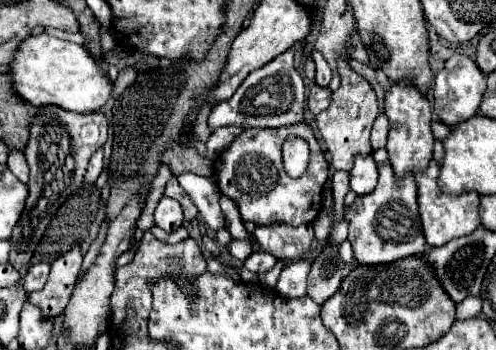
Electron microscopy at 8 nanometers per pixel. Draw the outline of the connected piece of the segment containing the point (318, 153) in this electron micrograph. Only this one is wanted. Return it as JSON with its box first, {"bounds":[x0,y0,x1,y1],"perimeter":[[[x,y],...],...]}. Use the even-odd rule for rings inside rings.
{"bounds":[215,123,329,225],"perimeter":[[[299,123],[293,127],[281,127],[281,129],[245,129],[227,151],[223,151],[215,167],[215,179],[217,187],[223,195],[235,201],[239,215],[243,221],[251,221],[255,225],[269,225],[269,223],[287,223],[287,225],[307,225],[321,213],[323,203],[323,187],[329,179],[327,161],[323,157],[323,151],[313,137],[313,131],[309,125]],[[293,135],[301,137],[309,143],[311,157],[307,171],[293,179],[283,169],[283,141]]]}

